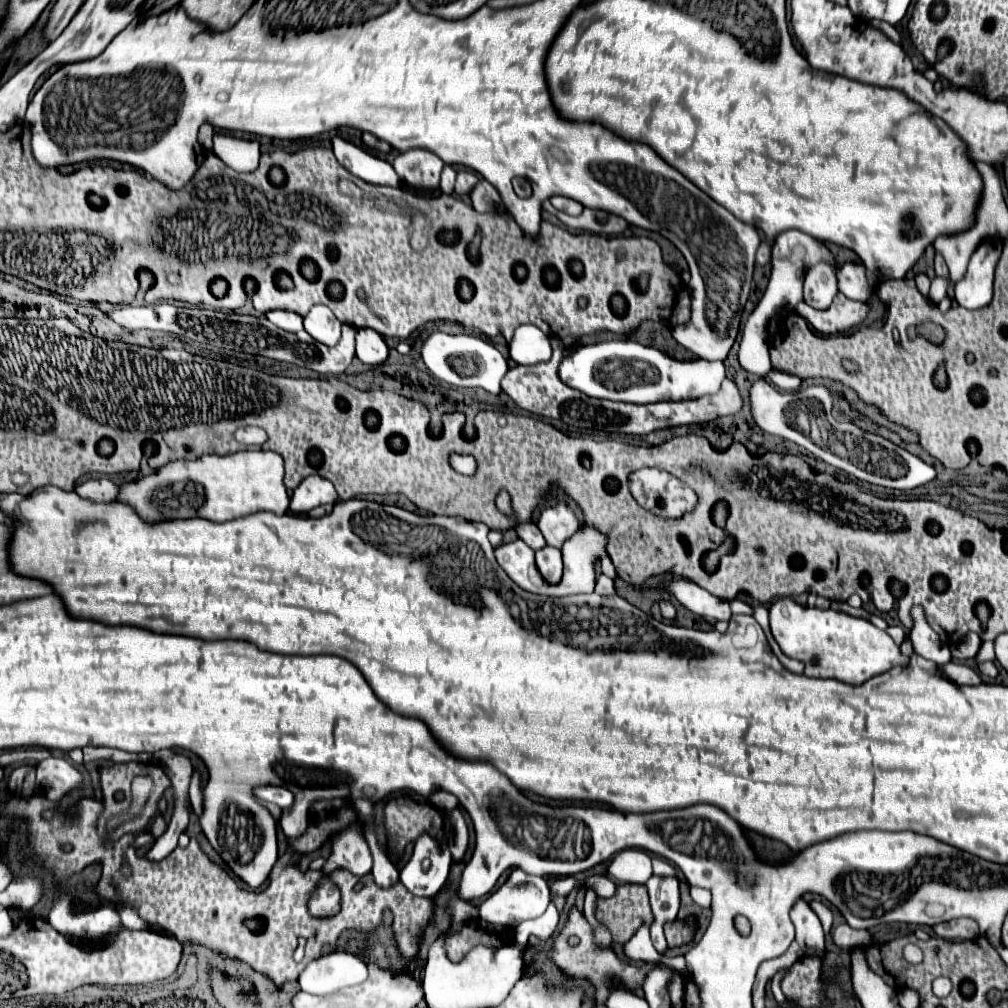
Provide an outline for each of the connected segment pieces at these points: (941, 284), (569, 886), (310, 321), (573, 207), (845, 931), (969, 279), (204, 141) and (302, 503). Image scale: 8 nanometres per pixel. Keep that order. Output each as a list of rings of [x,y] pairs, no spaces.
[[[934,278],[934,280],[932,280],[932,286],[930,286],[930,292],[928,292],[928,300],[930,300],[932,304],[940,304],[940,300],[946,296],[946,286],[948,286],[946,280]]]
[[[564,878],[564,880],[556,880],[556,882],[552,884],[550,892],[552,892],[552,896],[560,896],[560,894],[572,892],[572,890],[578,888],[578,886],[582,886],[582,884],[578,884],[574,878]]]
[[[316,304],[304,318],[304,330],[326,346],[336,346],[340,340],[340,322],[330,308]]]
[[[552,196],[550,202],[552,202],[552,206],[554,206],[556,210],[562,210],[562,212],[566,212],[566,214],[570,214],[570,216],[578,216],[578,214],[582,214],[582,210],[584,210],[580,202],[576,202],[576,200],[572,200],[572,198],[564,198],[564,196]]]
[[[840,924],[832,932],[836,946],[850,948],[850,946],[866,946],[870,944],[870,934],[866,930],[854,930],[848,924]]]
[[[986,240],[970,258],[968,272],[956,282],[956,302],[962,308],[978,310],[992,300],[994,268],[1002,252],[1002,242]]]
[[[208,122],[202,124],[202,128],[200,128],[200,132],[198,132],[198,142],[200,142],[200,146],[206,148],[208,152],[212,150],[212,134],[214,134],[214,128],[212,128]]]
[[[308,476],[294,490],[292,500],[290,500],[290,512],[306,514],[316,506],[334,504],[336,500],[338,500],[338,494],[330,480],[326,480],[322,476]]]

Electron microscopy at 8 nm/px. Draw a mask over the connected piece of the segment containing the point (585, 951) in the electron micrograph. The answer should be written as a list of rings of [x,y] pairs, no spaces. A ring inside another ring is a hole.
[[[572,908],[570,910],[570,914],[568,914],[568,922],[566,922],[566,926],[564,926],[564,930],[560,932],[560,936],[554,940],[554,944],[552,944],[552,948],[546,948],[546,950],[542,950],[548,958],[552,958],[566,974],[568,974],[568,978],[588,978],[594,986],[596,986],[596,1000],[598,1000],[598,1004],[604,1004],[604,1000],[606,1000],[606,994],[610,992],[610,984],[606,984],[606,978],[618,978],[620,976],[620,986],[622,988],[636,988],[636,986],[640,986],[642,984],[642,978],[646,976],[646,972],[654,966],[654,964],[644,964],[644,966],[640,966],[640,968],[636,968],[636,966],[628,966],[628,964],[624,964],[622,960],[618,960],[616,958],[616,954],[612,952],[612,948],[608,948],[608,950],[600,950],[600,948],[596,948],[594,946],[594,942],[592,942],[592,930],[590,930],[590,924],[586,922],[586,918],[582,916],[582,912],[578,912],[576,908]],[[572,934],[576,934],[578,938],[580,938],[580,944],[578,946],[568,946],[566,944],[566,940],[568,940],[568,936],[572,936]]]

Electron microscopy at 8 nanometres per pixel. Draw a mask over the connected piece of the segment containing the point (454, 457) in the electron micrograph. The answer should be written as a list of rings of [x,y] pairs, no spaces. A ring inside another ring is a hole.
[[[450,454],[448,456],[448,462],[450,462],[450,466],[454,468],[454,470],[458,470],[458,474],[462,474],[462,476],[474,476],[476,474],[476,468],[478,468],[478,464],[476,464],[476,458],[474,456],[470,456],[470,454]]]

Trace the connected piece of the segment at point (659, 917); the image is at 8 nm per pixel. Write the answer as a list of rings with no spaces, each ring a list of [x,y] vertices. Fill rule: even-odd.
[[[654,876],[650,882],[646,882],[650,904],[654,912],[654,926],[650,932],[662,932],[664,922],[676,920],[678,908],[680,908],[680,890],[676,878],[662,878]]]

